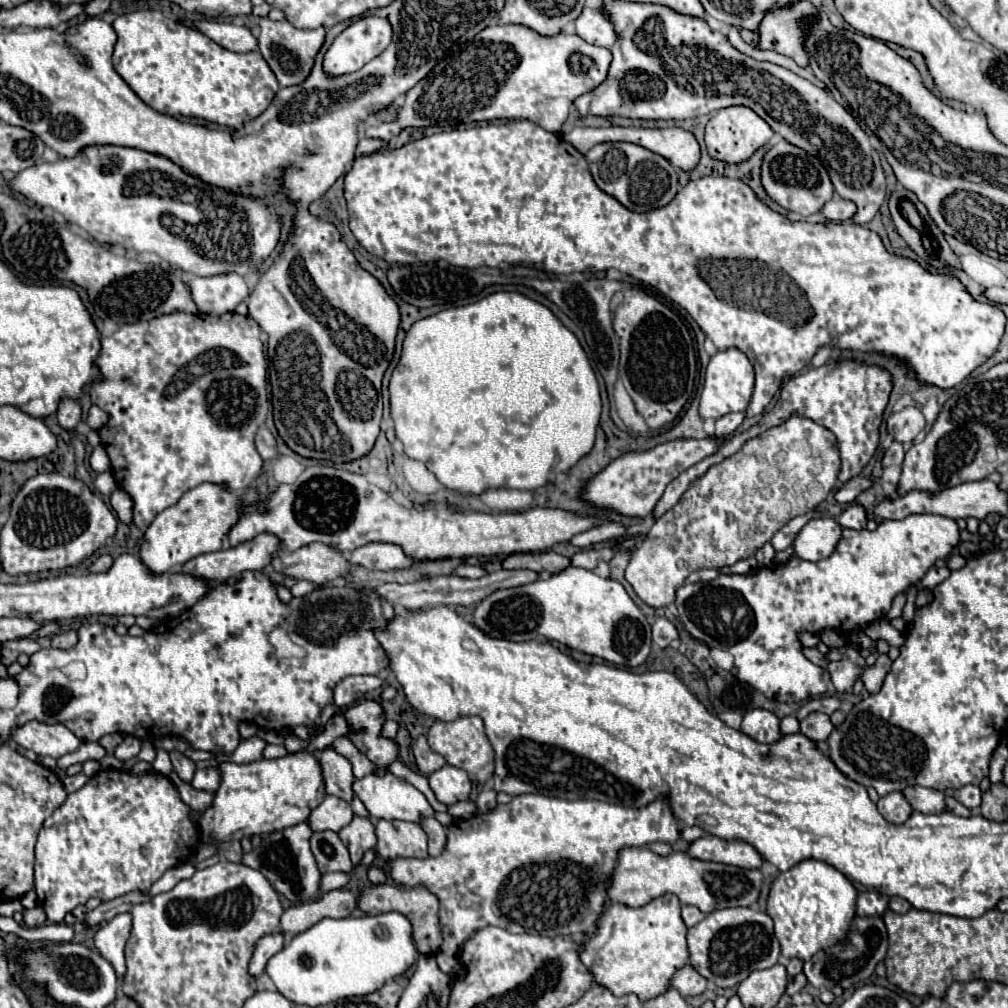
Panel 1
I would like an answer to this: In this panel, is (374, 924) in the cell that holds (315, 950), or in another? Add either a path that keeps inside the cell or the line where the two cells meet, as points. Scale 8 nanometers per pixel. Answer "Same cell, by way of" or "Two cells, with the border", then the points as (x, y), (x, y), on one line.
Same cell, by way of (343, 931)

